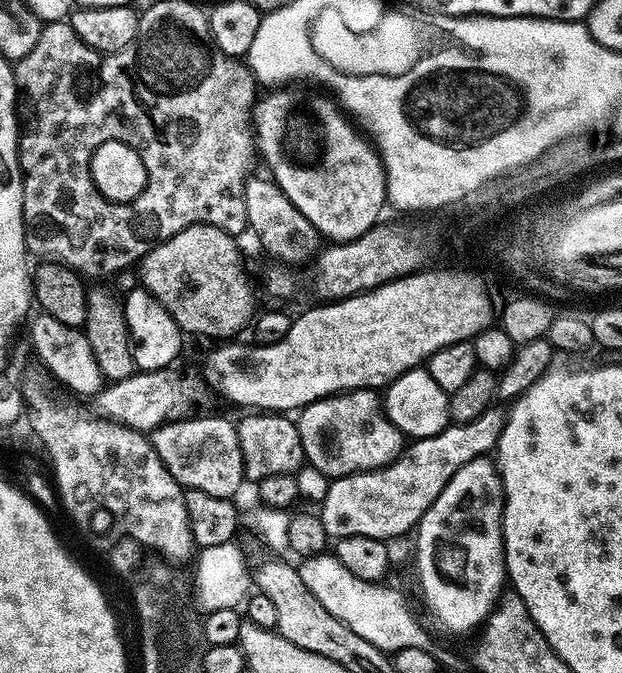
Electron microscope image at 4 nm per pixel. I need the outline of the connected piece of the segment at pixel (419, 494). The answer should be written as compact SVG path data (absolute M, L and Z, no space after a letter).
M498 406L488 408L472 423L449 424L438 435L411 441L400 456L384 468L335 477L318 515L329 537L372 537L391 541L419 525L429 506L438 498L450 478L474 459L489 455L500 440L506 414Z

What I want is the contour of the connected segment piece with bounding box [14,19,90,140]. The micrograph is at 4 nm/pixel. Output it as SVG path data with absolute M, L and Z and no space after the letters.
M67 19L53 20L45 23L38 34L38 42L34 42L34 50L26 54L21 60L15 61L14 71L16 73L16 91L22 97L18 104L18 124L22 131L18 140L36 138L36 130L40 130L42 110L40 102L54 96L54 108L56 108L56 92L68 88L78 88L72 80L76 62L90 60L90 49L74 34L71 23Z

